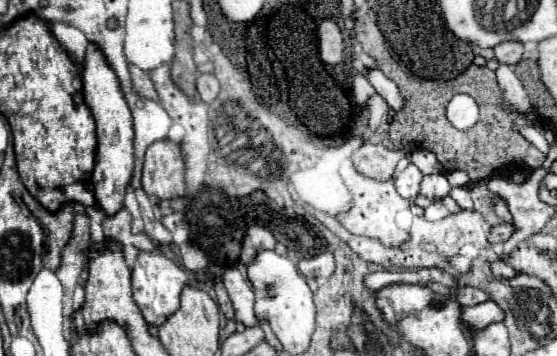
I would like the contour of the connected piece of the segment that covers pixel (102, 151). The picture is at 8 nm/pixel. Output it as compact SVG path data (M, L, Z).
M89 44L83 72L85 104L89 106L97 124L97 164L91 176L95 188L95 202L105 216L115 216L123 208L125 190L133 176L133 118L119 88L115 72L109 68L105 56L95 44Z

